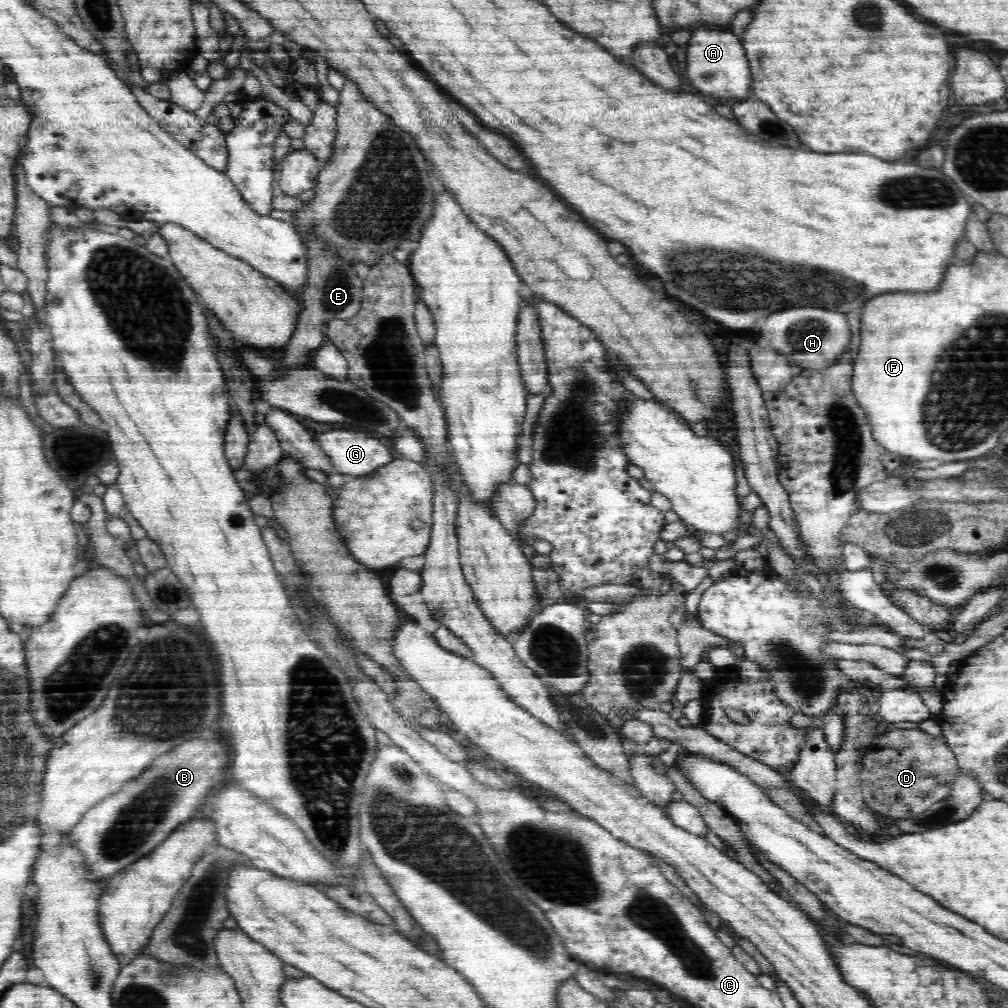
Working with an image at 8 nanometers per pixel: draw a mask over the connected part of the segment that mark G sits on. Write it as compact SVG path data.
M328 430L320 434L318 443L335 472L343 476L369 475L397 457L388 442L350 430Z

